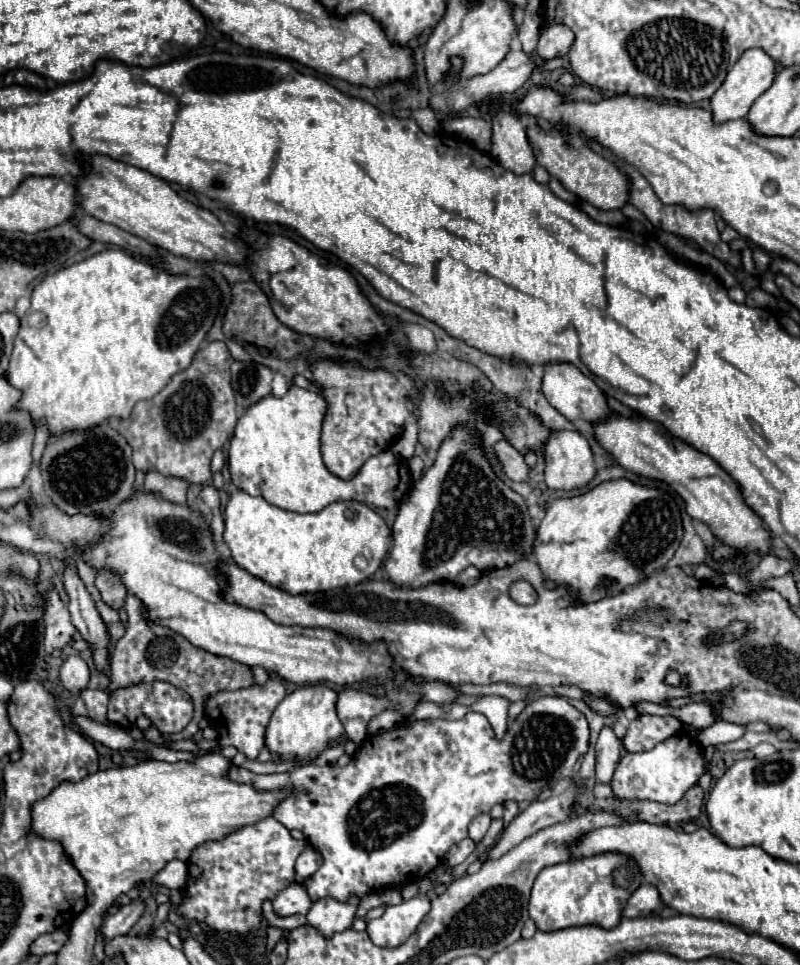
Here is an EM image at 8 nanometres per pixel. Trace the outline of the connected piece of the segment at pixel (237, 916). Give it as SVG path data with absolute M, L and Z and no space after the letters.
M274 817L262 819L254 825L242 827L230 837L226 837L222 843L204 843L200 845L190 861L188 861L188 883L186 883L186 897L184 903L178 907L178 913L186 919L198 919L208 923L216 931L228 931L228 933L250 933L258 929L260 925L260 913L262 913L262 901L274 899L284 887L296 881L294 861L296 857L306 849L306 841L292 839L290 831L276 821Z

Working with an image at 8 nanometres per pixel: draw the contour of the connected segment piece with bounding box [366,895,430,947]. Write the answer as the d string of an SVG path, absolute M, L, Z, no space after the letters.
M426 895L402 901L400 905L388 905L380 919L368 921L368 935L372 943L380 947L402 945L420 925L430 911L430 899Z

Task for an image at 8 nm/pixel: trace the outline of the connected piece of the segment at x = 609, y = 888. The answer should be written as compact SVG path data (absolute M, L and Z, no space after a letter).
M600 853L550 865L544 867L534 881L528 913L540 931L558 931L582 925L612 929L620 923L622 909L626 907L628 897L640 887L640 883L642 873L638 863L624 853Z

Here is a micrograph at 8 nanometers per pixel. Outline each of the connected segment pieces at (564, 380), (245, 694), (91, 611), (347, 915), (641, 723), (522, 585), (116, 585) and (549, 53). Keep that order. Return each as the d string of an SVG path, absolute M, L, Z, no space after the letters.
M546 363L544 365L544 379L542 379L542 391L546 399L568 419L584 419L588 423L598 423L610 415L610 409L606 405L604 393L598 389L598 385L586 377L576 365L572 363Z
M270 677L264 685L250 685L246 689L236 689L236 691L218 691L210 695L204 703L204 713L218 733L218 743L220 745L234 745L238 751L246 753L250 759L256 759L260 749L264 747L266 739L266 727L272 717L272 711L276 705L286 697L286 685L280 677Z
M72 565L64 567L64 587L68 595L68 611L72 615L72 623L82 635L82 639L92 649L92 659L98 671L106 671L110 667L110 635L96 601L88 593L84 581L80 579L78 571Z
M350 895L350 899L346 901L318 899L308 911L308 925L316 927L326 937L338 931L346 931L356 919L358 905L360 905L360 899L356 895Z
M640 715L638 719L630 721L630 727L628 727L622 743L624 743L624 749L630 753L650 751L660 741L682 731L682 727L684 727L684 723L674 715L666 715L666 717Z
M516 581L510 587L510 599L514 599L520 605L532 605L532 603L536 603L538 593L528 581Z
M106 567L96 569L96 583L94 585L100 591L100 597L108 607L112 607L112 609L122 609L124 607L126 597L128 597L128 589L122 583L120 575L112 573Z
M554 25L542 31L536 51L544 61L554 57L564 57L572 47L572 41L574 41L574 33L566 25Z

